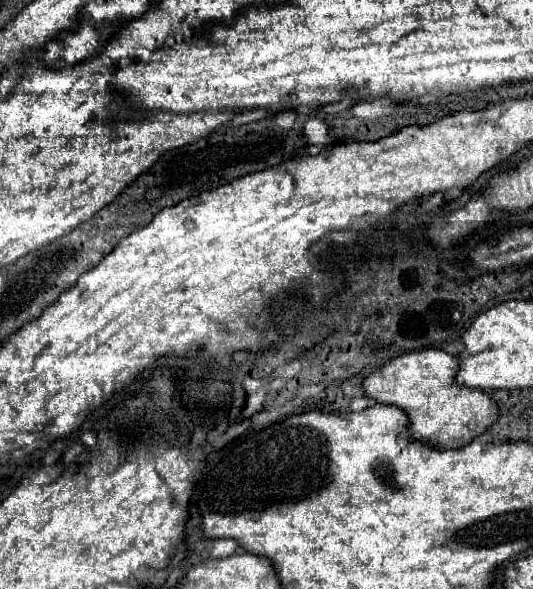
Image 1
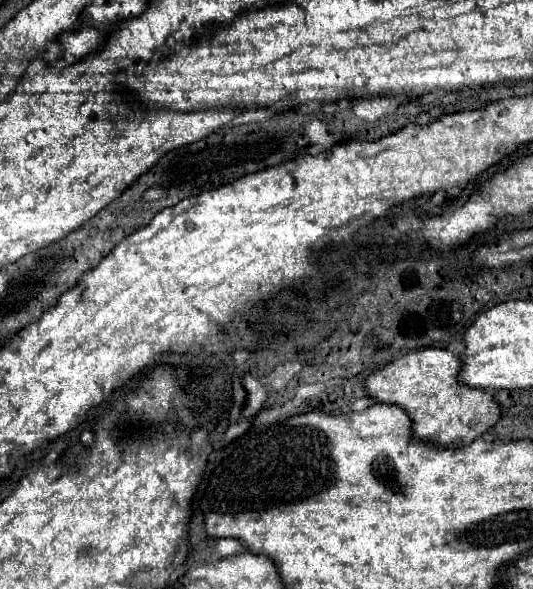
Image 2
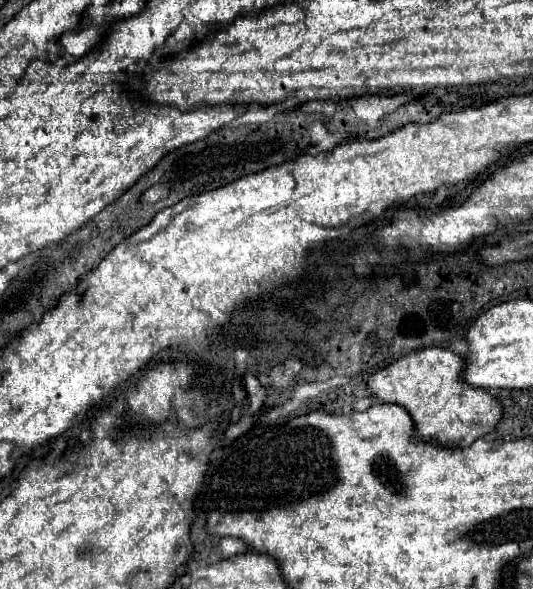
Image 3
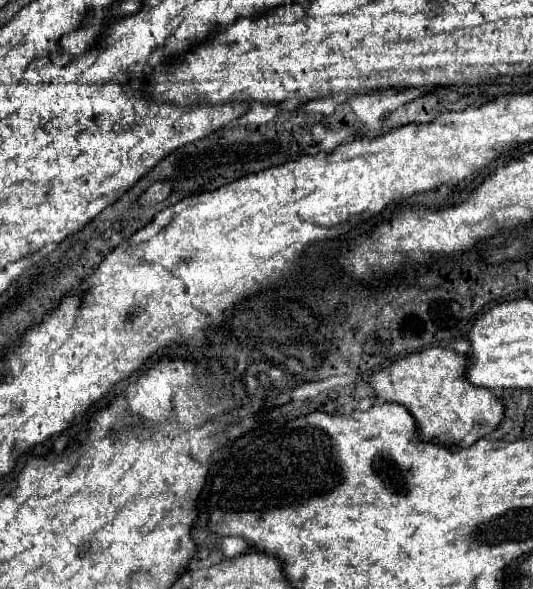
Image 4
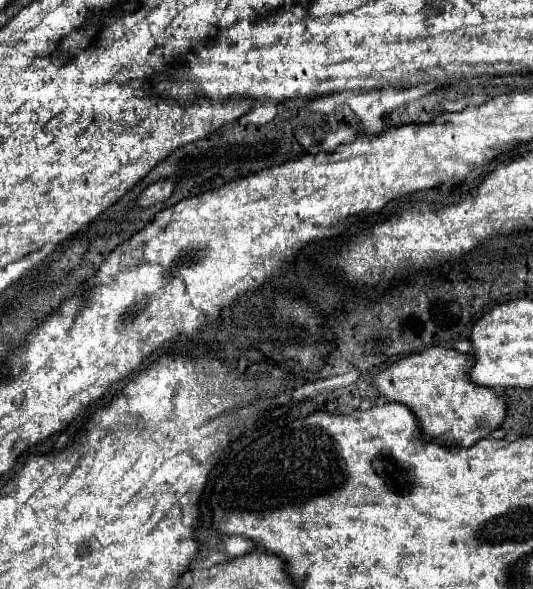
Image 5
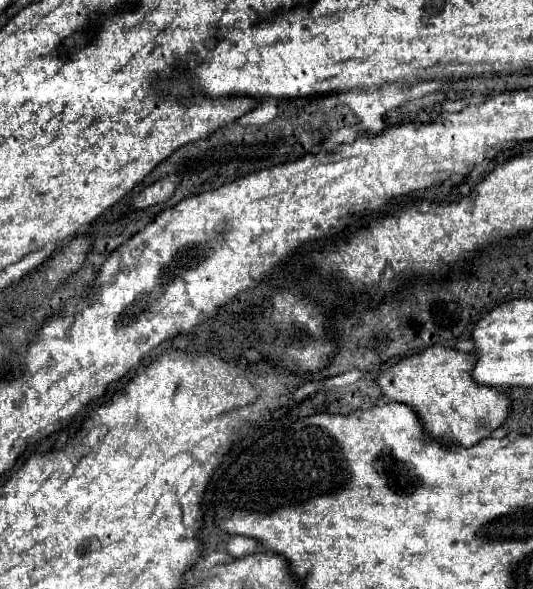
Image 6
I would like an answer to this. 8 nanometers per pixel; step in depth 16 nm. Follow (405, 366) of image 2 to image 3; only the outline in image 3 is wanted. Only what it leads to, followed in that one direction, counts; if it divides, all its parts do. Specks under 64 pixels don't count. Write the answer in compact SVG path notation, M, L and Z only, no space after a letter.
M426 348L378 370L370 376L368 386L380 400L400 404L410 412L420 440L448 448L470 446L496 428L502 420L502 406L488 390L474 388L462 380L464 364L464 358L448 348Z

